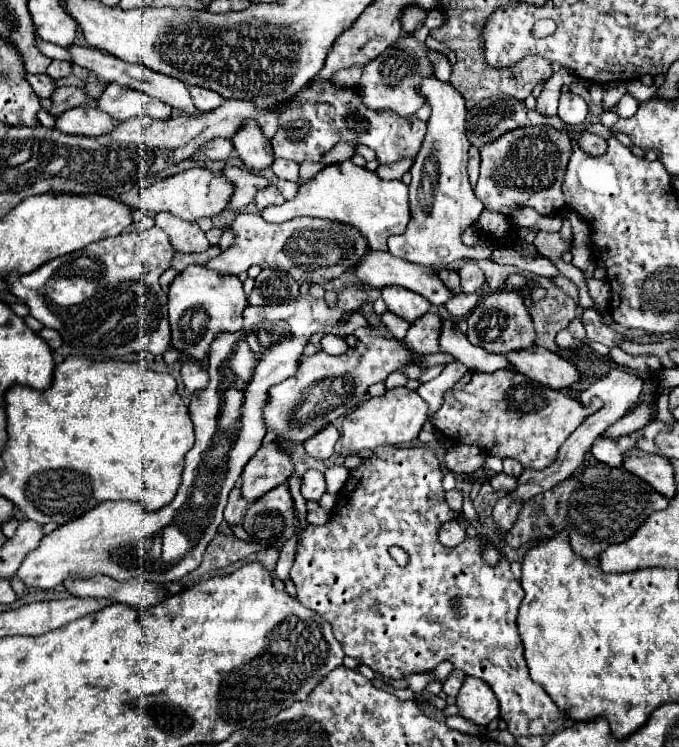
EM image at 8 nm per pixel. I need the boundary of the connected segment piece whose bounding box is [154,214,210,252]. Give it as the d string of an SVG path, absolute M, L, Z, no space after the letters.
M158 214L154 220L168 234L176 252L204 252L210 246L198 224L182 222L172 214Z

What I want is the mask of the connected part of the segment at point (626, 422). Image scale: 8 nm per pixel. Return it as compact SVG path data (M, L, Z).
M640 404L630 414L626 414L624 418L620 418L616 424L612 424L610 428L606 428L604 434L602 434L602 438L620 438L620 436L626 436L630 432L636 432L636 430L640 430L640 428L644 428L648 424L648 420L652 418L652 414L654 414L652 406Z

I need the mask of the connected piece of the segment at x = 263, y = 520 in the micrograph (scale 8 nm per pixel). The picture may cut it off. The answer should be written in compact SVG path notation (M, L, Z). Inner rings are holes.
M276 486L254 506L248 506L242 526L254 542L280 550L296 534L294 500L288 486Z

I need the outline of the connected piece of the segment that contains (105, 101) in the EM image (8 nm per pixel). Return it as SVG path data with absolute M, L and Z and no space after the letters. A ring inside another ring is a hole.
M108 84L98 100L98 108L102 112L108 112L112 120L124 122L136 116L150 116L164 120L170 116L172 108L160 100L154 100L140 90L122 88L118 84Z

